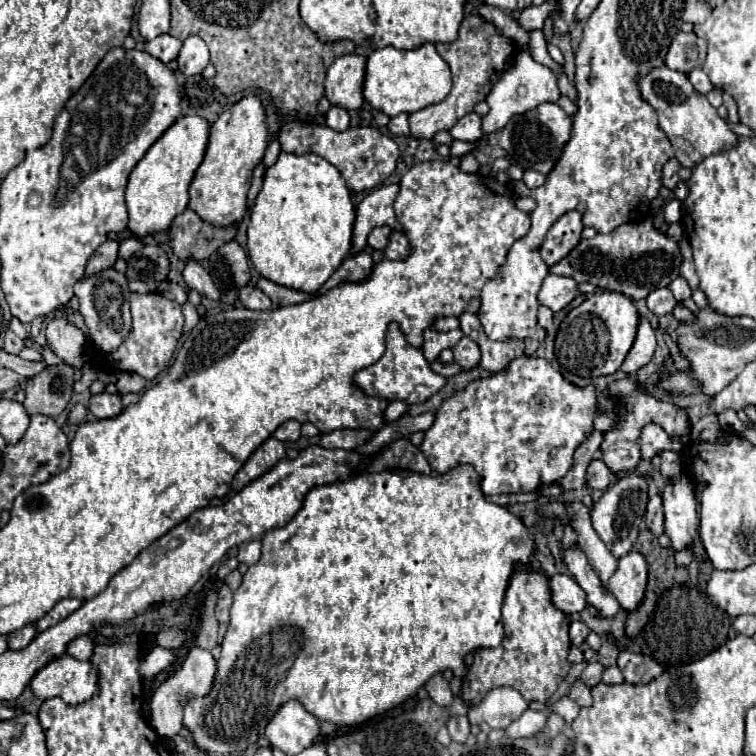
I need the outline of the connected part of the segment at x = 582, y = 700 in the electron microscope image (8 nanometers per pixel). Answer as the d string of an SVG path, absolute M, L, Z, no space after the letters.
M577 679L577 681L571 685L569 697L571 697L573 701L577 701L581 707L589 707L589 705L593 703L593 699L591 699L591 689L589 689L581 679Z

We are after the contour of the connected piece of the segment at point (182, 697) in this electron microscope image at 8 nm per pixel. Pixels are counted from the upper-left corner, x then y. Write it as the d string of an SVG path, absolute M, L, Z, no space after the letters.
M193 647L189 651L189 655L185 657L183 665L155 689L153 699L151 699L151 725L161 737L173 737L173 731L181 729L181 723L173 723L173 717L183 715L183 707L189 699L203 697L211 691L215 671L217 671L217 663L215 663L211 651Z

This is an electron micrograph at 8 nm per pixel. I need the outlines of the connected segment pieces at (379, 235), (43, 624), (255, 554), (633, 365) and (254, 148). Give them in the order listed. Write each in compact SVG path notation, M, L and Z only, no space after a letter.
M375 227L371 231L371 235L369 235L369 245L373 249L381 249L383 251L387 247L387 243L389 243L389 235L391 233L393 233L391 227Z
M63 599L59 601L45 617L41 617L37 623L35 623L35 629L41 633L53 625L57 625L59 621L63 621L65 617L69 617L73 611L77 611L81 607L81 601L79 599Z
M259 539L239 545L239 555L237 555L239 561L243 561L247 565L255 565L259 561L259 555L261 555L261 541Z
M641 315L639 317L639 327L637 327L635 343L633 343L631 351L627 353L627 357L625 357L625 361L621 365L621 371L627 373L627 375L637 373L643 365L647 365L651 361L655 347L657 347L655 331L653 331L649 319L645 315Z
M257 95L243 97L239 103L223 111L219 119L211 125L205 157L193 175L193 181L189 187L189 209L195 211L205 223L215 223L215 227L227 227L227 223L241 223L243 217L247 215L247 191L251 187L253 169L263 159L267 145L269 145L269 133L265 127L265 111Z

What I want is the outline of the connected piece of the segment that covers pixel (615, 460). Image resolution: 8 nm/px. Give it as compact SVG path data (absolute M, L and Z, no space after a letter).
M623 377L623 379L615 379L611 381L605 389L603 395L607 395L609 399L615 401L615 427L603 433L603 443L601 443L601 451L603 451L603 461L605 465L613 471L613 473L621 473L621 471L631 471L639 465L641 461L641 443L639 443L639 435L641 429L647 423L657 423L661 425L669 435L681 437L683 433L687 433L691 429L691 421L687 417L687 411L655 399L653 395L649 395L649 391L637 383L633 377Z

